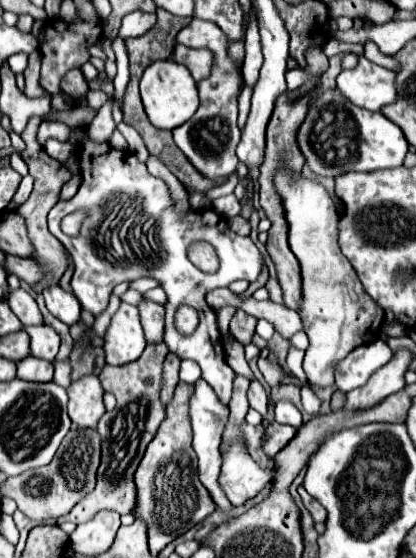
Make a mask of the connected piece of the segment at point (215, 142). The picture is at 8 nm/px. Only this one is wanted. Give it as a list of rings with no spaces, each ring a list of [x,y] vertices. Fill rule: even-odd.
[[[191,21],[187,27],[183,27],[177,35],[177,43],[189,45],[189,47],[203,47],[213,53],[213,69],[207,79],[201,79],[197,83],[199,89],[199,109],[197,113],[183,125],[173,129],[173,139],[177,147],[187,155],[187,159],[209,179],[229,177],[235,167],[238,158],[235,149],[241,138],[241,130],[237,126],[238,97],[241,93],[241,65],[237,65],[229,57],[229,39],[217,25],[211,21]]]

